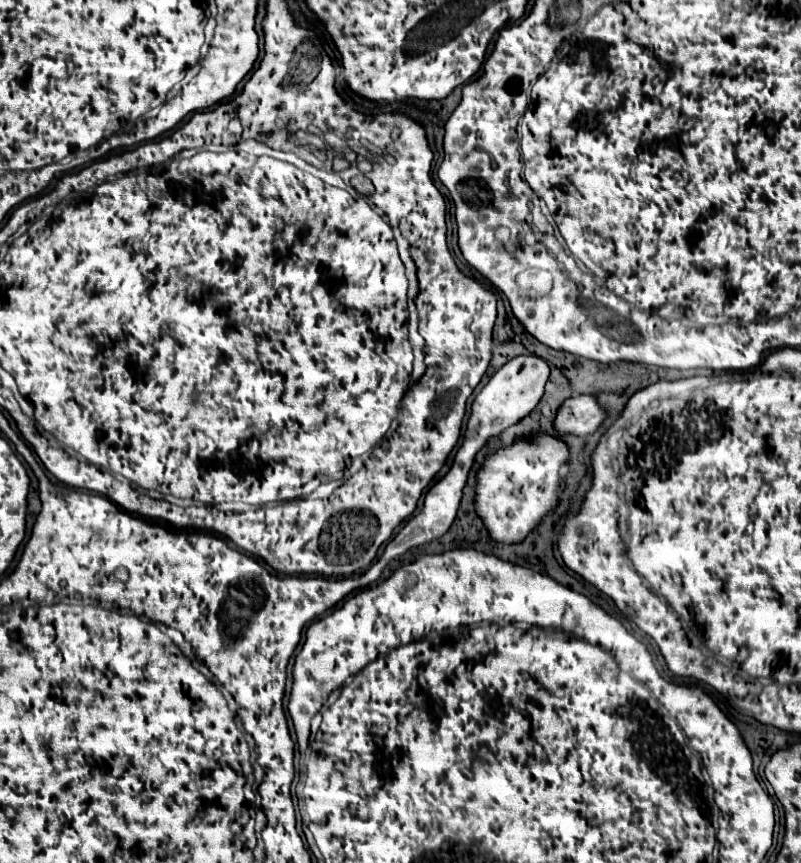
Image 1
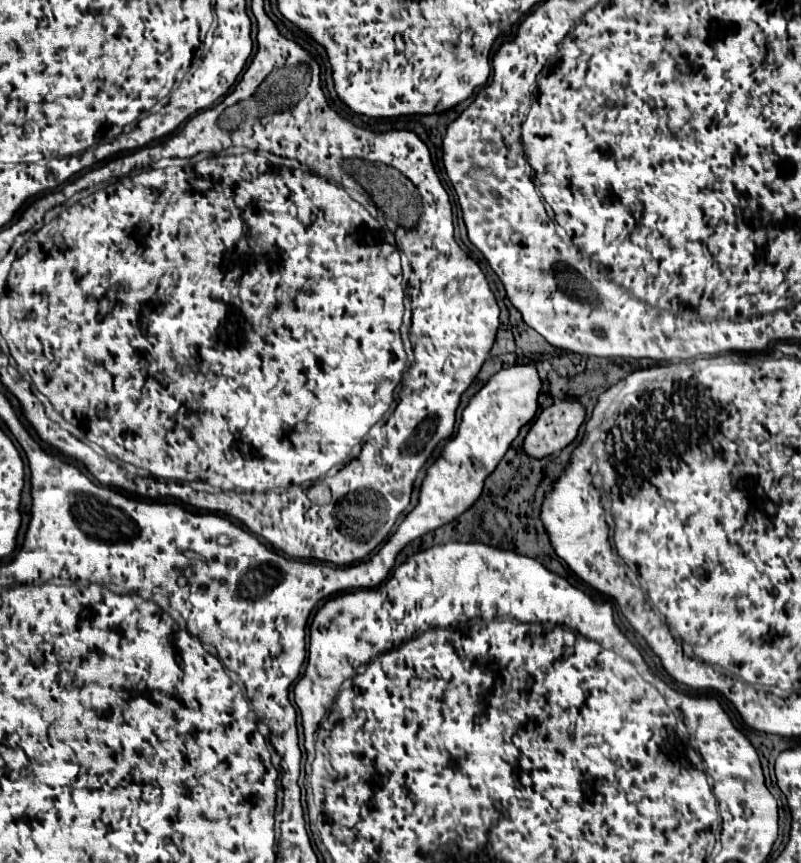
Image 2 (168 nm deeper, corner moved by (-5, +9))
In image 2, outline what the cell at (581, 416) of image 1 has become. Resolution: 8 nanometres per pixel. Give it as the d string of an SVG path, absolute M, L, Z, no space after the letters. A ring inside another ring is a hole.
M554 401L546 407L524 439L524 451L530 457L546 457L570 445L586 419L586 407L580 401Z

